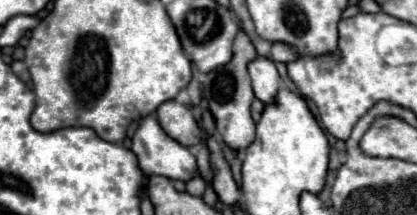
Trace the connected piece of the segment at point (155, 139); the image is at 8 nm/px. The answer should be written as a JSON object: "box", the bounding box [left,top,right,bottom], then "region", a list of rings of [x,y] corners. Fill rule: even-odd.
{"box":[132,115,198,181],"region":[[[152,115],[142,119],[132,137],[132,151],[146,175],[164,175],[180,181],[190,181],[198,175],[196,157],[190,149],[168,137]]]}

